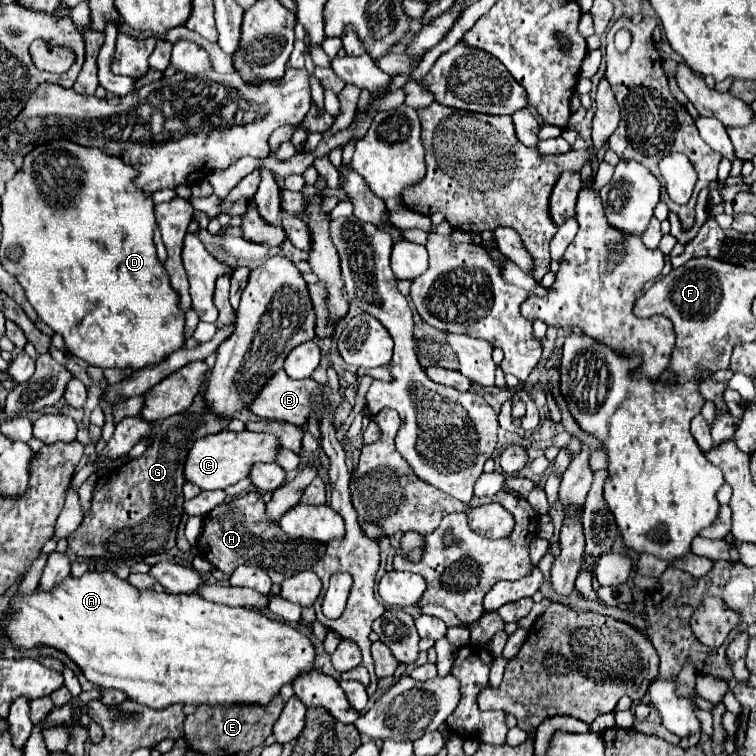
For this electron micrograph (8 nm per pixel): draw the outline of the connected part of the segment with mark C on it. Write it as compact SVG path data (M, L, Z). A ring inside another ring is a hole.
M222 430L212 436L204 436L196 440L186 456L184 462L184 478L186 482L192 482L200 486L202 490L224 490L230 484L236 484L238 480L248 476L248 470L256 462L274 462L276 458L276 436L264 434L264 432L230 432Z

